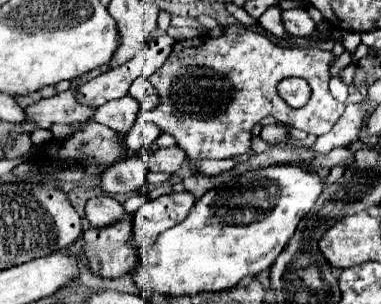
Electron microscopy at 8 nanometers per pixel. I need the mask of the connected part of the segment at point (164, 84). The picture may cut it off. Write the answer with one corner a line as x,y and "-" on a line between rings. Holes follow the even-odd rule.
232,25
226,29
222,37
194,37
176,43
176,51
166,59
166,63
150,75
150,83
160,91
160,107
158,111
148,113
148,119
160,127
162,133
172,135
178,145
186,151
188,157
198,159
230,159
250,151
250,131
254,123
272,115
274,119
288,123
296,129
302,129
312,135
328,133
338,117
344,113
344,103
336,101
328,91
330,67
336,61
332,51
324,51
320,47
280,47
272,43
266,35
246,29
242,25
-
286,77
302,77
312,87
312,99
308,105
300,109
292,109
278,95
278,83

